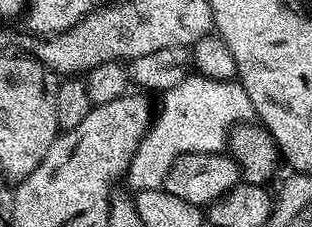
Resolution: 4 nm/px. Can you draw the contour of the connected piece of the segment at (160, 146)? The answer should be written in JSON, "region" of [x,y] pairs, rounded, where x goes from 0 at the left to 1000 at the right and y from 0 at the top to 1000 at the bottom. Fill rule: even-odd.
{"region":[[[622,317],[564,370],[564,388],[529,401],[516,432],[519,471],[510,485],[503,471],[481,577],[449,617],[449,652],[436,652],[436,687],[423,687],[397,771],[429,846],[522,833],[551,722],[580,678],[721,665],[753,559],[817,515],[808,441],[795,441],[795,405],[782,405],[776,366],[760,352],[673,348]]]}

